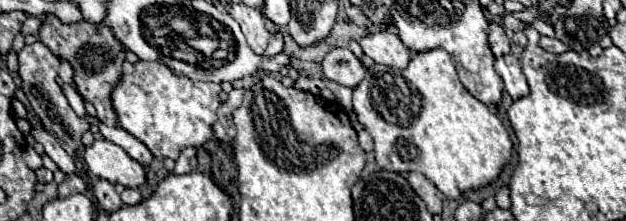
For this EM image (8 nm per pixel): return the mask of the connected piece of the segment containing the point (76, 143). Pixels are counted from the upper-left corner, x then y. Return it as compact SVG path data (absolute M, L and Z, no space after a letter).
M36 41L34 45L26 45L20 53L18 53L18 63L20 63L20 79L22 79L22 91L26 93L34 113L38 115L38 119L42 121L44 129L54 135L58 141L62 141L62 147L74 155L80 147L82 147L82 133L88 131L90 123L86 119L80 119L76 117L76 113L72 111L72 107L68 105L68 99L64 97L60 85L56 83L56 75L58 75L58 67L60 67L60 61L58 57L42 43L42 41Z

